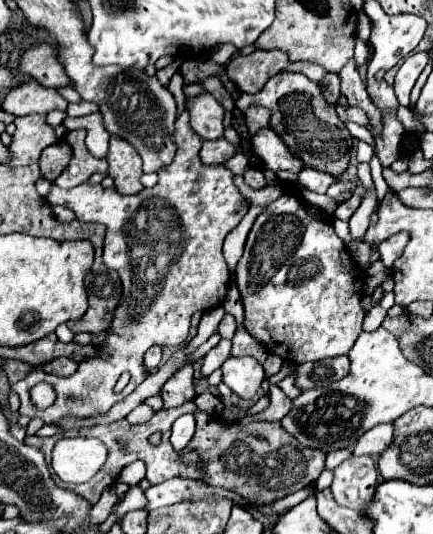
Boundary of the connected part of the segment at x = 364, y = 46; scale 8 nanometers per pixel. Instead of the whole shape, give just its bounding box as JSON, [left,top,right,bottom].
[354,38,370,68]

